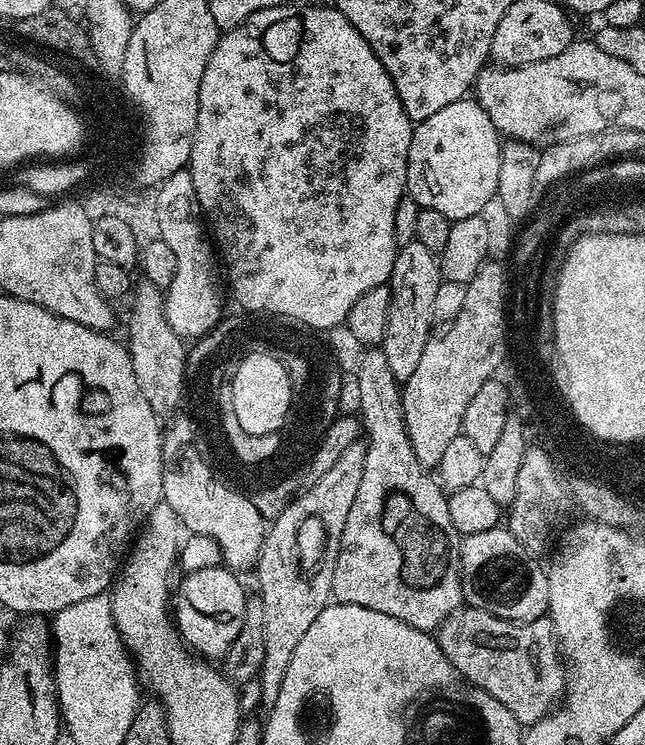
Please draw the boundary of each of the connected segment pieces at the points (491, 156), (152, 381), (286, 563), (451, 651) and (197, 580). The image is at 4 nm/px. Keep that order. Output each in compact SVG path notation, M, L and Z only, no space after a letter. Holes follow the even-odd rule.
M465 98L450 102L450 106L438 110L438 114L430 114L430 118L419 121L412 129L407 195L412 196L420 208L438 210L451 221L479 216L486 202L497 197L501 147L502 137L494 122L490 122L490 114L482 110L479 100Z
M140 282L135 285L131 297L132 317L128 320L128 340L126 339L126 347L134 366L134 378L138 378L138 390L142 390L146 402L150 402L160 418L175 413L180 408L180 399L185 399L185 364L189 355L189 349L184 346L185 337L178 335L168 325L164 313L164 297L165 293L153 284Z
M365 441L351 443L338 461L334 462L334 466L326 470L327 480L321 481L318 488L296 496L294 506L289 506L282 516L271 521L267 529L260 556L254 565L256 584L260 587L258 595L265 613L266 655L262 658L262 670L258 677L261 709L270 709L274 702L278 702L278 689L282 686L282 678L286 678L290 658L294 658L294 649L298 647L298 642L302 642L306 630L310 630L314 618L318 618L318 614L322 614L322 610L330 603L331 572L338 558L340 530L346 526L346 514L350 514L350 506L354 506L355 495L362 482L367 450ZM299 516L305 516L308 520L321 520L332 539L316 564L320 572L304 572L300 565L300 556L296 553L300 548Z
M461 606L444 619L435 637L457 673L465 676L473 689L502 702L520 725L538 722L561 703L566 687L566 664L547 615L534 622L517 624L486 610Z
M219 566L194 570L183 578L185 580L174 588L176 631L197 657L207 658L212 662L219 661L226 654L226 650L230 650L230 642L238 638L238 630L242 630L248 596L240 585L241 577L227 566Z

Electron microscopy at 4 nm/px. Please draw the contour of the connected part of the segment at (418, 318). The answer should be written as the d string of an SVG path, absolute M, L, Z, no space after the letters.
M413 241L397 251L394 270L388 283L391 302L390 313L387 314L387 330L380 345L396 380L408 380L410 375L414 374L415 367L419 365L419 359L426 350L426 342L432 335L430 328L434 325L434 299L441 283L439 261L435 253L426 246Z

